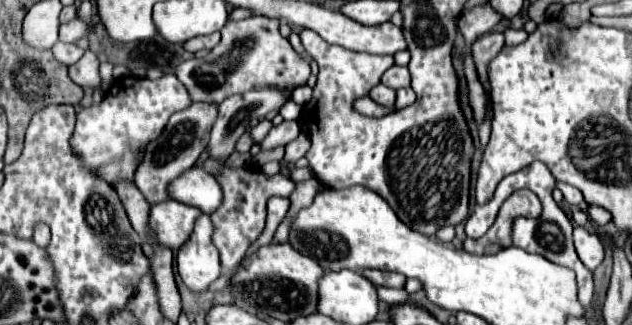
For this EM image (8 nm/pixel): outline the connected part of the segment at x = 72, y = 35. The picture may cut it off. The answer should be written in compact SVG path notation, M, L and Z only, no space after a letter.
M74 19L70 23L60 25L60 41L76 43L80 37L84 37L84 33L86 33L84 27L88 27L88 25L82 19Z

